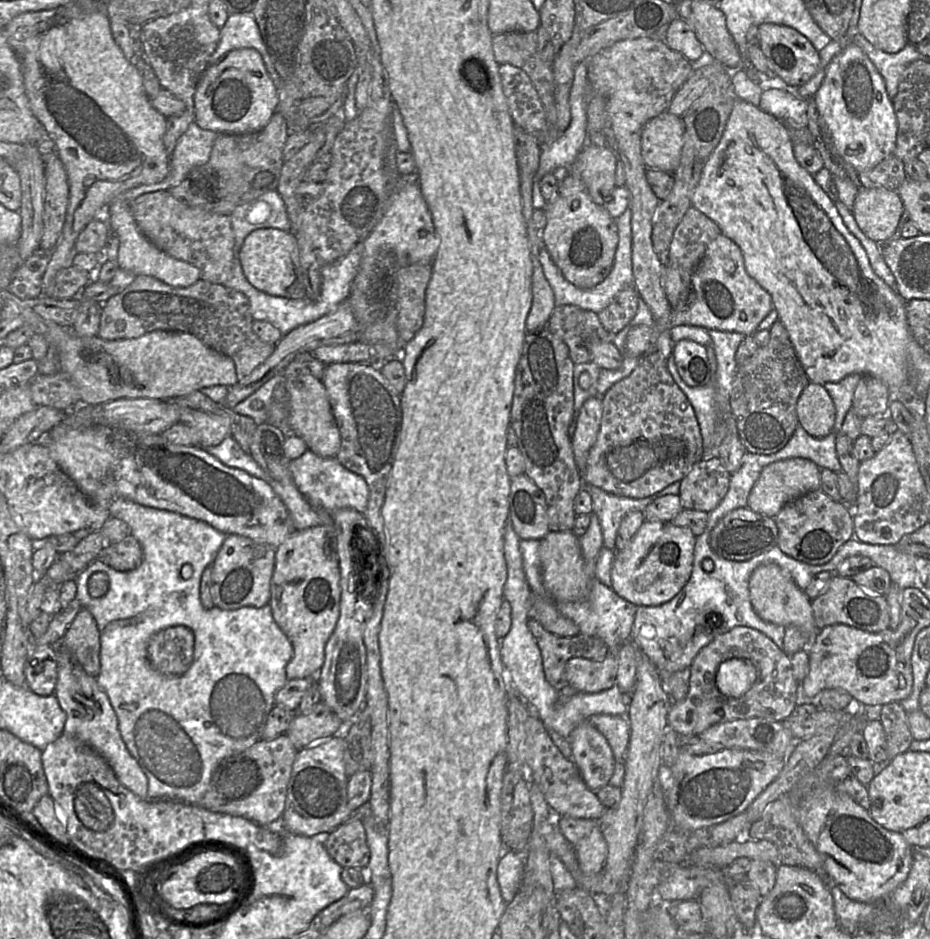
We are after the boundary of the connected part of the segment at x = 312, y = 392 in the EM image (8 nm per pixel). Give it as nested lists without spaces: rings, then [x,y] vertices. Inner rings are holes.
[[[293,359],[283,370],[283,382],[289,395],[288,423],[292,433],[302,438],[315,454],[326,458],[335,457],[341,437],[321,380],[314,377],[305,364]]]

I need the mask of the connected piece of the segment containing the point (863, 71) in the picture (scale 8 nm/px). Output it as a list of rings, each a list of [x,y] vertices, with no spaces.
[[[848,44],[832,59],[814,99],[820,118],[831,136],[836,151],[857,174],[874,168],[893,154],[896,146],[897,119],[892,100],[888,97],[883,77],[857,45]]]

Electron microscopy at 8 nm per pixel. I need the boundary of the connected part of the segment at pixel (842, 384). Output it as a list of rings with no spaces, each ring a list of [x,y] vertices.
[[[850,374],[839,382],[827,382],[823,386],[831,396],[835,408],[836,418],[833,432],[840,432],[847,412],[852,408],[854,392],[862,375]]]

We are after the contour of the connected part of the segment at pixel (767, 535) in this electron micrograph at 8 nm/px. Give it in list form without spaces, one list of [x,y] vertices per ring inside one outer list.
[[[741,507],[726,514],[710,534],[712,550],[727,560],[745,561],[778,545],[778,528],[775,519],[763,516],[748,507]]]

